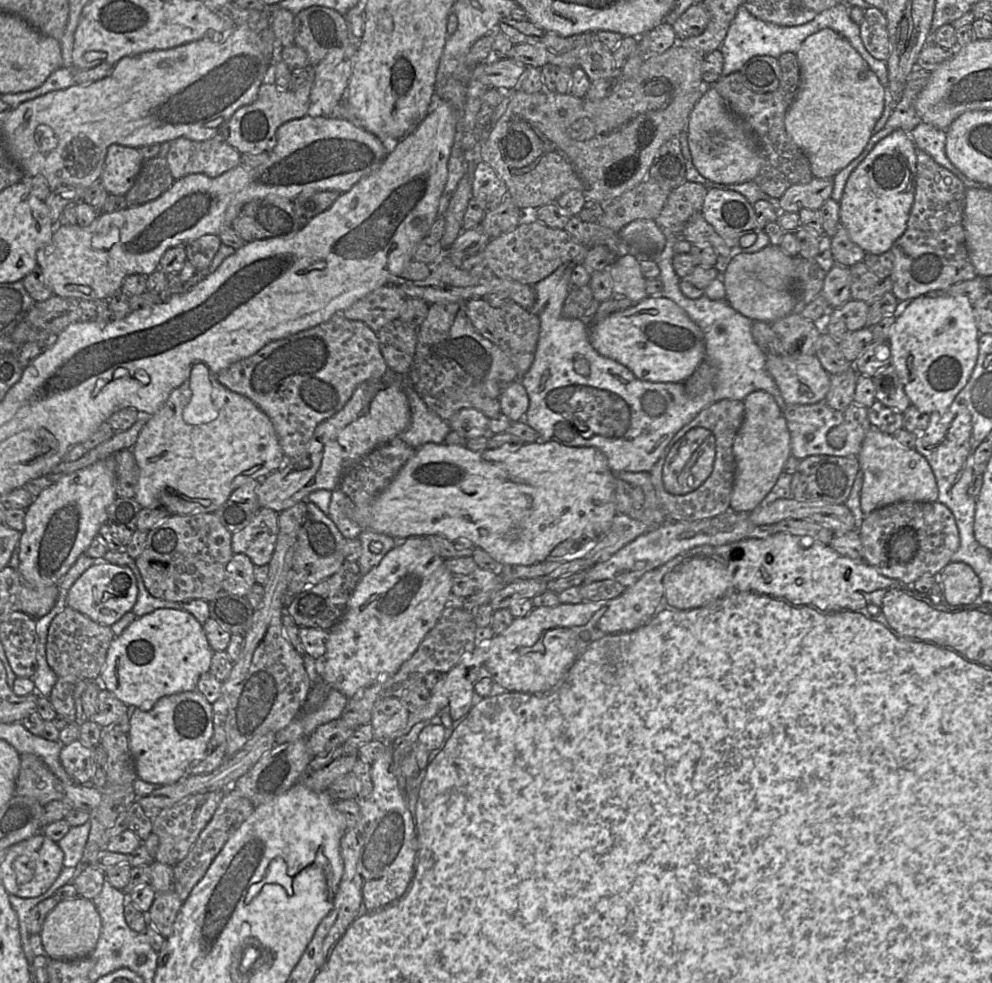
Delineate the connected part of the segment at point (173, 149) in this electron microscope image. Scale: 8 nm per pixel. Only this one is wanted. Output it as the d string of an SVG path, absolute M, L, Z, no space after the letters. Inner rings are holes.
M221 133L204 141L192 141L180 137L171 141L170 144L165 158L175 180L195 173L205 174L208 177L218 177L241 163L241 154L226 142Z

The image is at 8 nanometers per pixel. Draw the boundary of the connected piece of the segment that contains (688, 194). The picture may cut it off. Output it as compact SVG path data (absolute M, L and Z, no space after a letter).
M686 180L669 193L661 213L655 219L656 224L681 235L692 216L701 212L707 192L704 185Z

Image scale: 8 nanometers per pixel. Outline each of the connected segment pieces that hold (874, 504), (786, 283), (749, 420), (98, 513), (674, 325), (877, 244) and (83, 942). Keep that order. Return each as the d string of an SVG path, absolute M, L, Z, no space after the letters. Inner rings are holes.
M872 427L858 455L863 472L861 509L865 516L898 502L936 502L938 486L931 466L916 449L901 446L894 438Z
M778 245L768 246L754 253L733 257L723 273L726 301L737 312L752 321L772 324L793 312L797 299L794 293L795 265L792 256Z
M757 390L743 400L744 417L735 436L733 455L735 475L730 497L730 510L750 512L770 492L791 455L790 433L782 410L769 393Z
M112 456L62 477L45 488L26 509L25 528L20 537L17 571L23 580L35 586L57 585L80 555L90 546L100 527L107 521L107 509L117 498Z
M648 296L633 306L614 311L589 324L589 341L602 356L627 367L637 378L650 382L684 382L705 360L702 330L672 300Z
M897 129L881 139L850 174L840 203L840 224L865 253L889 251L904 233L914 202L917 148L910 135Z
M83 897L62 900L48 914L42 931L45 955L55 960L75 960L89 957L94 951L101 931L101 917L93 900Z

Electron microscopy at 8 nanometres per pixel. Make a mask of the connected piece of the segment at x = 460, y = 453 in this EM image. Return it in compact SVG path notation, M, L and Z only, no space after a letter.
M538 440L520 447L486 448L472 451L463 445L447 445L445 443L427 443L419 447L414 455L400 469L388 486L366 505L353 505L350 508L350 518L362 530L371 530L386 534L393 538L427 537L440 535L451 541L470 541L475 547L488 552L500 565L500 575L515 566L527 566L543 562L550 552L561 542L574 535L587 534L592 538L600 538L608 532L614 517L618 514L614 495L614 472L608 465L607 457L596 447L571 447L555 441Z

